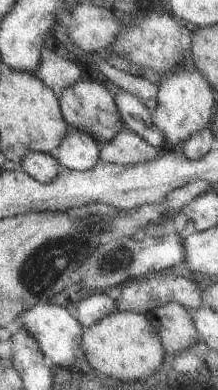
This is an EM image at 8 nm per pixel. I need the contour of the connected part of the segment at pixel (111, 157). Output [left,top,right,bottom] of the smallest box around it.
[99,126,162,165]

